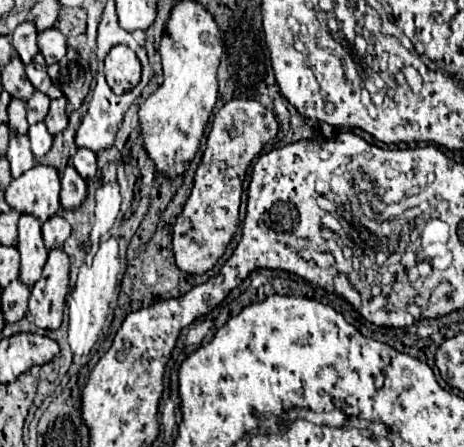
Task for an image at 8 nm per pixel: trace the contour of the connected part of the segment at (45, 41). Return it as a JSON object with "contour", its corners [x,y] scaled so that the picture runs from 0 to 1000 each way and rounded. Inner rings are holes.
{"contour":[[[121,63],[86,72],[82,76],[82,107],[86,107],[99,143],[108,148],[108,143],[134,134],[134,125],[142,121],[142,112],[147,112],[142,81],[134,72],[125,72]]]}

